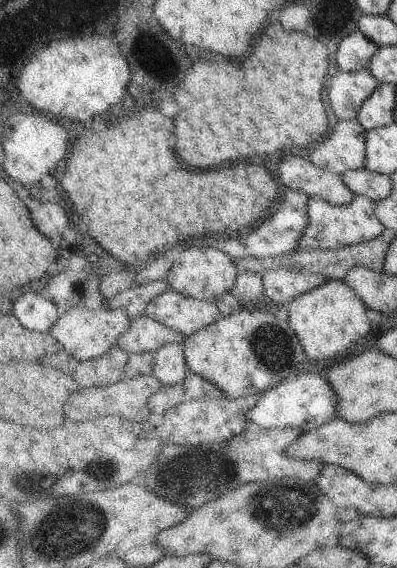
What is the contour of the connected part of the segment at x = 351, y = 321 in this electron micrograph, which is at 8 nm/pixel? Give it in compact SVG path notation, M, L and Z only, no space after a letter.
M328 280L324 287L302 295L302 297L296 299L295 303L292 303L292 306L289 308L291 315L289 322L296 333L298 333L304 351L308 351L312 359L320 359L322 361L322 359L325 360L328 357L334 357L334 355L342 353L354 341L358 341L360 337L366 337L370 333L372 325L370 325L370 319L366 317L366 307L367 305L364 305L363 300L347 284L340 280Z

